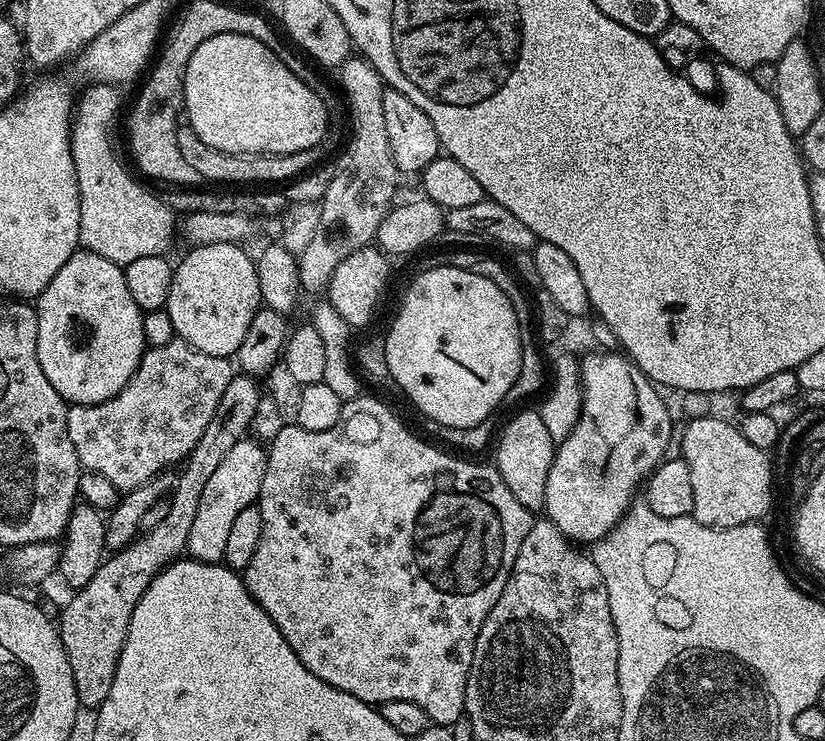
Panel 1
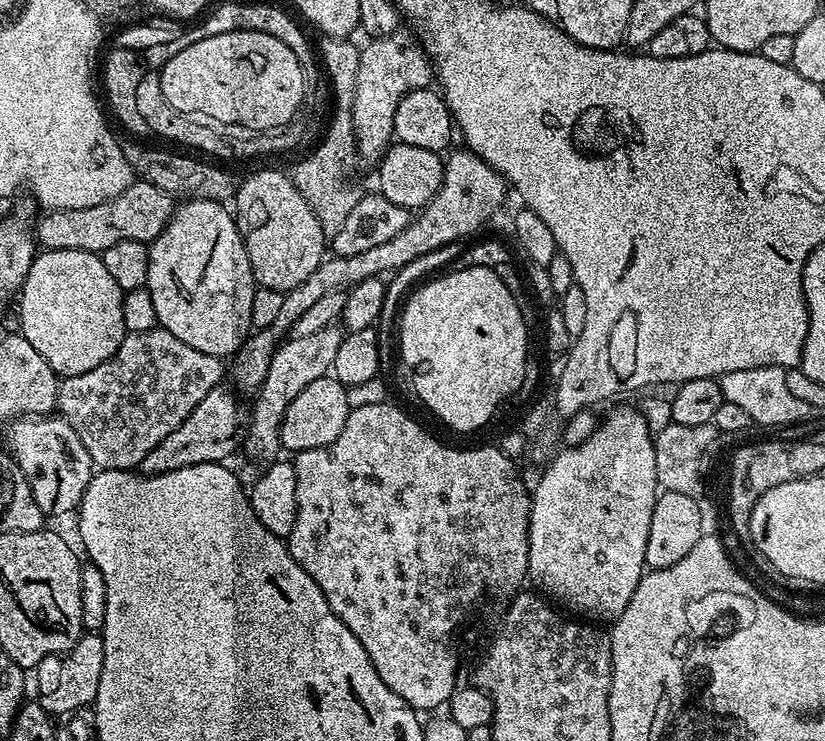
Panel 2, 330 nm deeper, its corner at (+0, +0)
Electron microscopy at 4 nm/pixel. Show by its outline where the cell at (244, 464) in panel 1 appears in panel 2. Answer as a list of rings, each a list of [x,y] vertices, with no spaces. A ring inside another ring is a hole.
[[[327,324],[322,330],[314,330],[314,334],[307,338],[288,338],[281,343],[270,358],[270,370],[266,370],[262,386],[255,389],[256,401],[252,404],[252,417],[249,415],[246,420],[242,452],[244,450],[246,455],[263,462],[275,461],[281,455],[280,427],[286,406],[290,406],[290,402],[294,402],[294,398],[314,382],[314,378],[331,373],[334,354],[338,354],[338,346],[342,346],[344,337],[345,333],[336,324]]]

